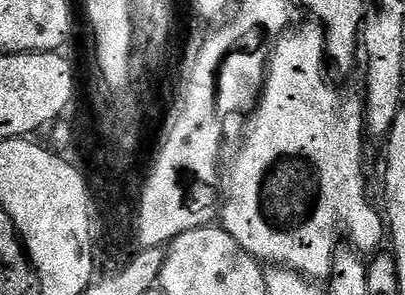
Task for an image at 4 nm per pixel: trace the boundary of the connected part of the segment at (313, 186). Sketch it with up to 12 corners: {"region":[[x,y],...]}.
{"region":[[325,33],[267,57],[219,225],[258,261],[328,278],[365,190],[365,107],[325,82]]}

